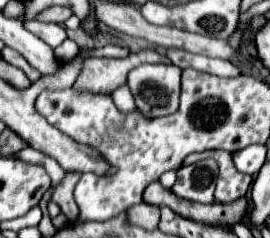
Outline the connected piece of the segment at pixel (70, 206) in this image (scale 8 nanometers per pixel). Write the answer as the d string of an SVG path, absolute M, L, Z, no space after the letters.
M67 174L65 180L55 188L53 192L53 200L59 204L61 212L69 218L69 220L75 220L79 216L79 210L77 210L77 204L73 200L73 188L77 184L81 176L79 174Z

